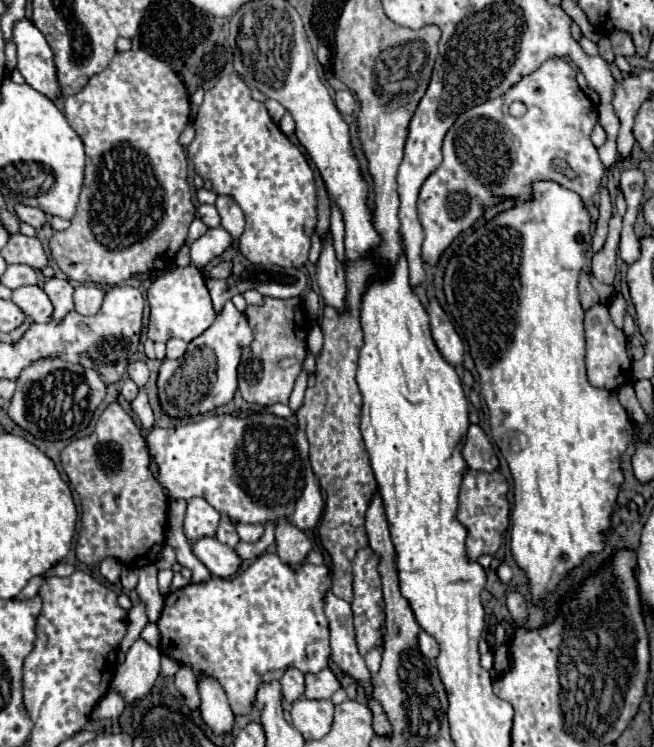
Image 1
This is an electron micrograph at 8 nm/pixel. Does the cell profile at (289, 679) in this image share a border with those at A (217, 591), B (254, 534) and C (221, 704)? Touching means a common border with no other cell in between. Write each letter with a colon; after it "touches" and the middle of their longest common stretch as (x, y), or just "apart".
A: touches (291, 667)
B: apart
C: apart

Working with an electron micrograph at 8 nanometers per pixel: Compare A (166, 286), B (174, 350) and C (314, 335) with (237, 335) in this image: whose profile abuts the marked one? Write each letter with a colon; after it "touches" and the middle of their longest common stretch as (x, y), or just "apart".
A: touches (204, 329)
B: touches (179, 357)
C: apart

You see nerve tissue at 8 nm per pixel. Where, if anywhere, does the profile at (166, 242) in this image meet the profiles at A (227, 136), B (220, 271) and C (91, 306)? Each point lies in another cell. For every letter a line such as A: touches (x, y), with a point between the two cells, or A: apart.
A: touches (186, 155)
B: apart
C: touches (92, 284)

